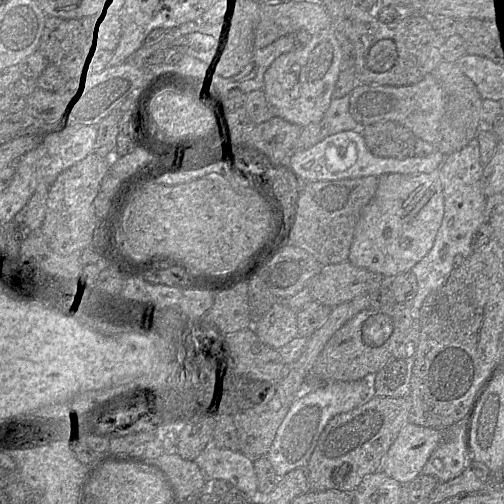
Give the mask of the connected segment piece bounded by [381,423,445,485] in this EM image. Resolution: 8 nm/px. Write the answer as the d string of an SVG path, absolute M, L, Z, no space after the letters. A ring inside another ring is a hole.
M408 423L384 458L384 471L402 485L422 475L427 461L444 440L444 432Z

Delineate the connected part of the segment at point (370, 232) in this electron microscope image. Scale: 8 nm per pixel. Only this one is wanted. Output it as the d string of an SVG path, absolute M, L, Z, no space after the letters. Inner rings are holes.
M438 171L419 174L391 173L379 177L373 198L361 211L356 223L348 261L354 266L367 269L391 279L411 271L433 247L444 216L444 195Z

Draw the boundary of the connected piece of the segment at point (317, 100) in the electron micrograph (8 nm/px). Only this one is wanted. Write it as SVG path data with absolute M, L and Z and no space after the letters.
M333 28L323 29L311 35L309 42L303 47L278 55L264 66L262 91L274 109L275 116L279 116L300 127L305 127L324 118L324 114L333 98L333 90L342 69L343 50L338 40L338 33Z

